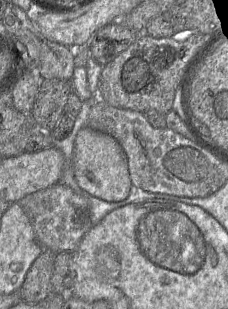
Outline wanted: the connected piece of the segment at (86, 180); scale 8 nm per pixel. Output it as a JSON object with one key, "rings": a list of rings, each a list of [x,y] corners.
{"rings":[[[87,126],[80,129],[75,138],[71,164],[75,180],[84,193],[108,202],[127,198],[132,187],[128,160],[122,146],[112,136]]]}

